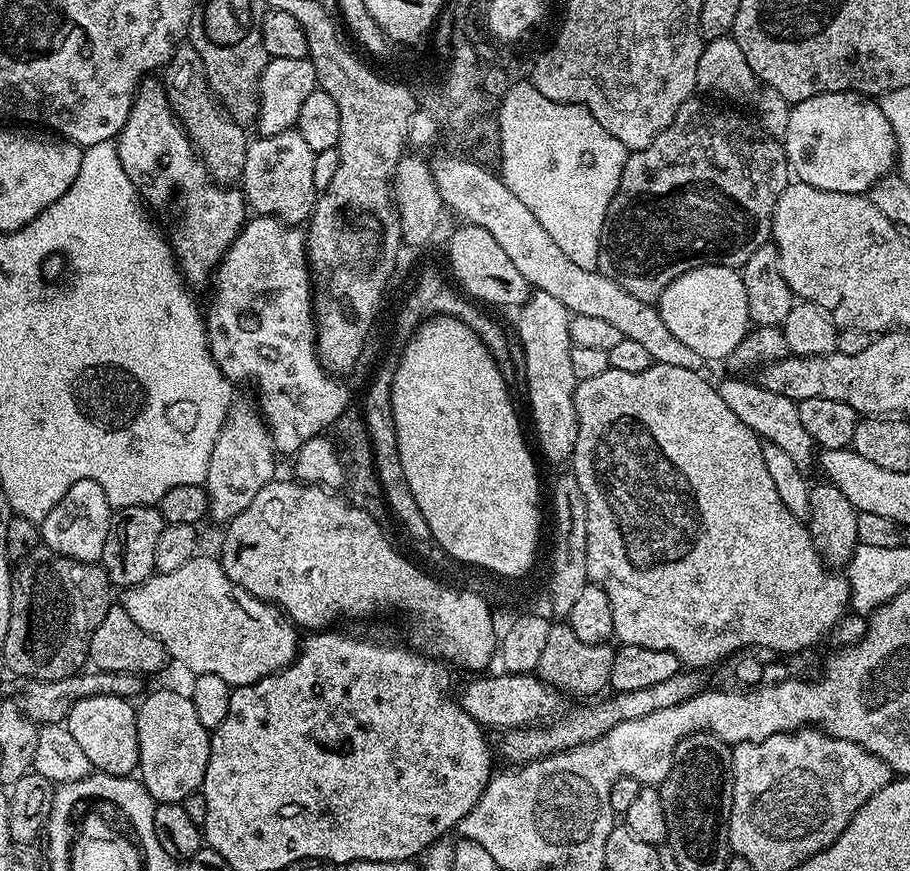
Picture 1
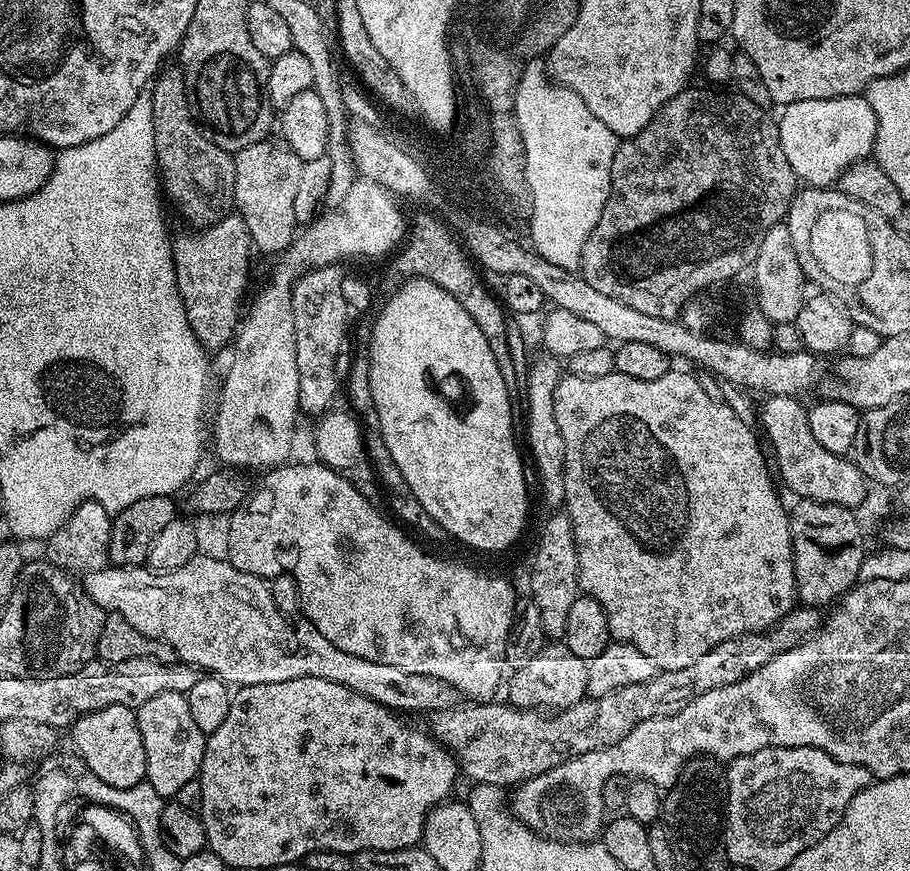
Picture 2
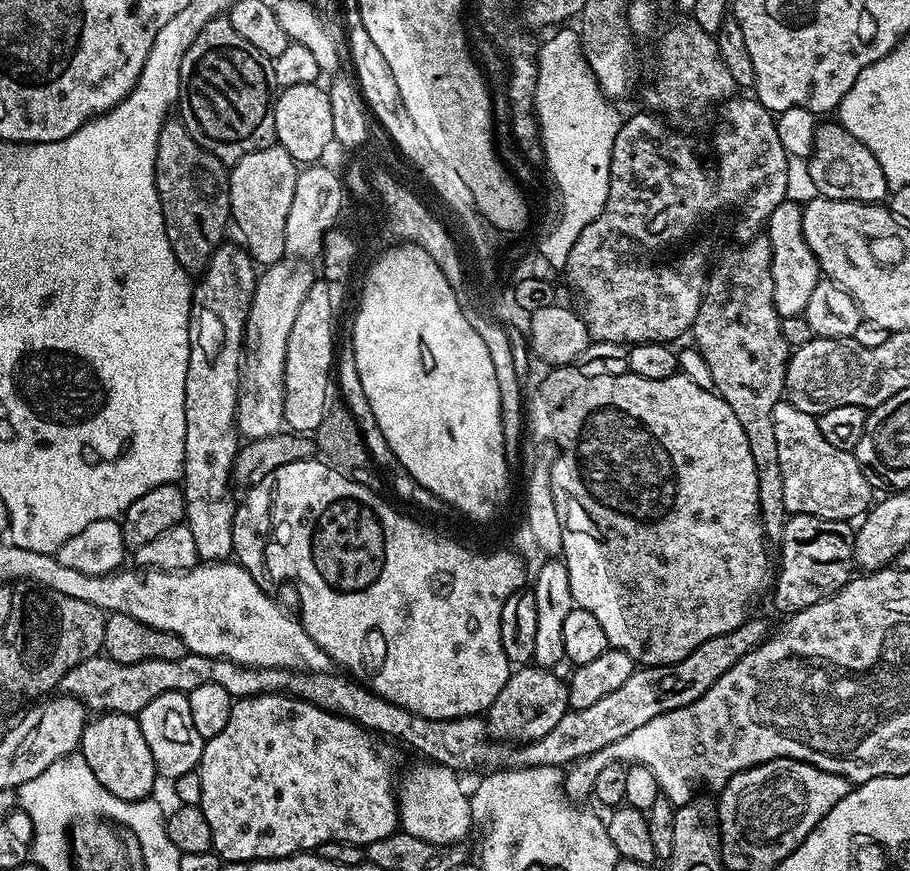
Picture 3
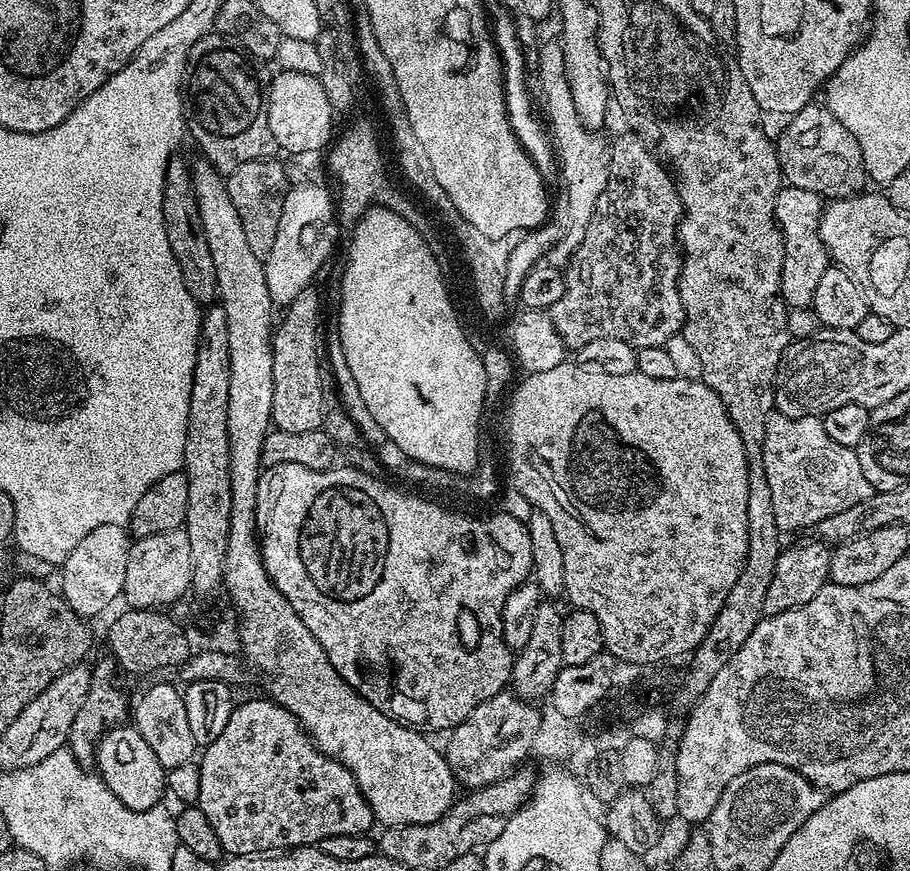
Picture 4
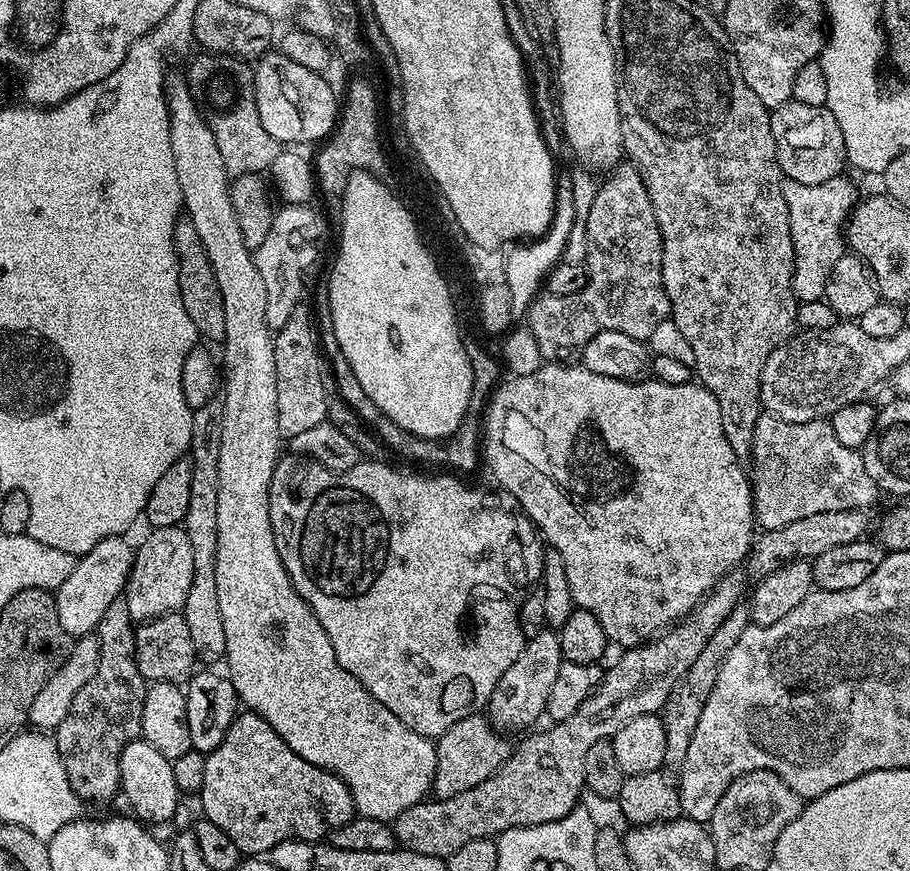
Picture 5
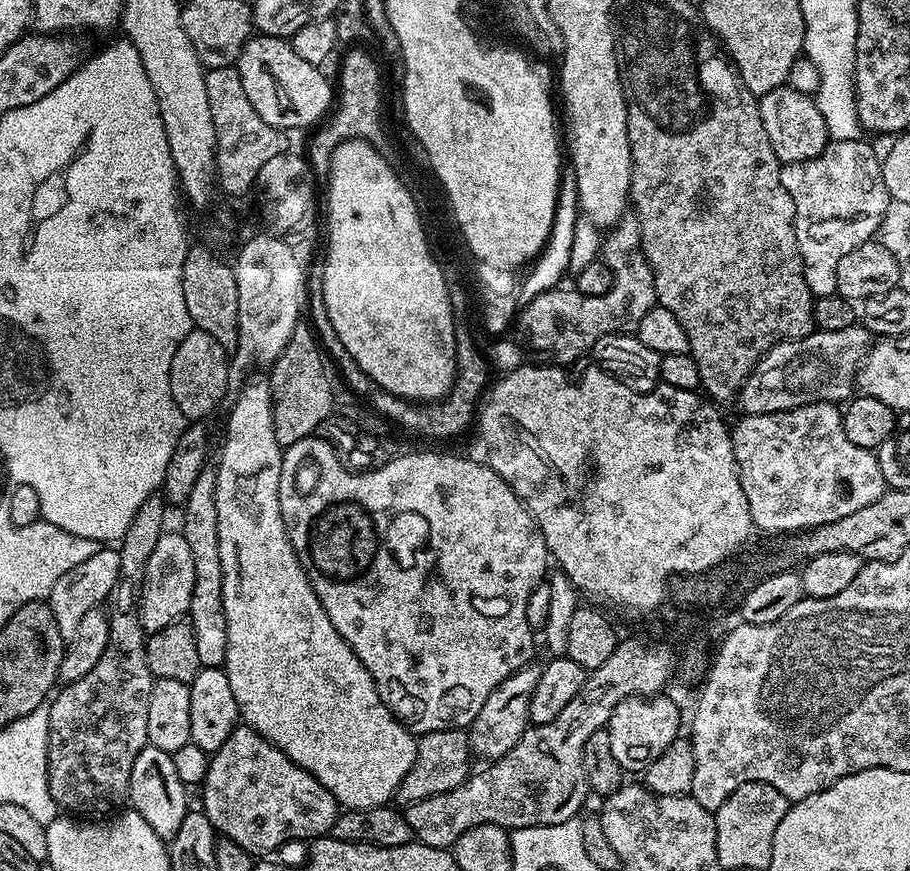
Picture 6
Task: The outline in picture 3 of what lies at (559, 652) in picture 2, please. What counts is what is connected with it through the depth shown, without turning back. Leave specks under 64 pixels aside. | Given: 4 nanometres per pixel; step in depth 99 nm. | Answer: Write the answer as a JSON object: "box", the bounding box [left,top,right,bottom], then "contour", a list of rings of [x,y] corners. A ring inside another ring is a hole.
{"box":[486,666,570,742],"contour":[[[520,666],[509,675],[506,686],[502,686],[502,694],[494,698],[488,707],[486,723],[489,733],[501,742],[527,742],[537,740],[570,711],[568,706],[568,685],[563,679],[556,677],[555,671],[537,666]]]}

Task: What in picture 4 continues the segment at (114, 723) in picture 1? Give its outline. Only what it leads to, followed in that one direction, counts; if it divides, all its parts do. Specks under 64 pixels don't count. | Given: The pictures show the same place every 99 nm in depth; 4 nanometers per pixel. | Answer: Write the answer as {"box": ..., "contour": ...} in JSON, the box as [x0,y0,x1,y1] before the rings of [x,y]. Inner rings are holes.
{"box":[95,726,166,812],"contour":[[[134,726],[111,728],[96,747],[95,771],[112,793],[130,810],[145,812],[157,807],[166,796],[166,770],[154,758],[146,738]]]}

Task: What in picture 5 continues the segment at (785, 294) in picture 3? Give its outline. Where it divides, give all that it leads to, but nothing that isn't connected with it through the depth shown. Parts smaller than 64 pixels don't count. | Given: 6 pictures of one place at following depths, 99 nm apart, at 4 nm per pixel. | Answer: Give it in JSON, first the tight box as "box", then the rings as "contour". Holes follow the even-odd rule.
{"box":[782,174,858,304],"contour":[[[841,174],[821,184],[803,184],[790,179],[785,179],[782,183],[782,194],[786,198],[786,210],[790,214],[790,238],[794,242],[792,289],[800,304],[824,299],[830,270],[834,266],[834,262],[838,262],[838,258],[845,251],[846,240],[842,233],[845,231],[848,217],[851,216],[853,208],[858,203],[856,188],[846,177],[847,175]]]}

